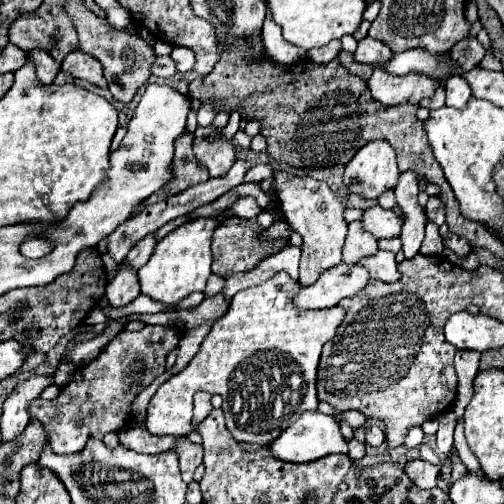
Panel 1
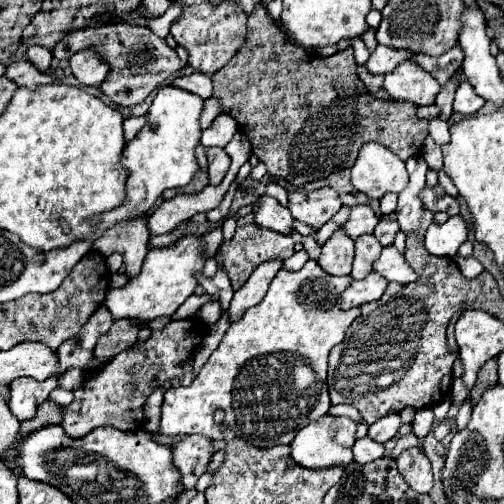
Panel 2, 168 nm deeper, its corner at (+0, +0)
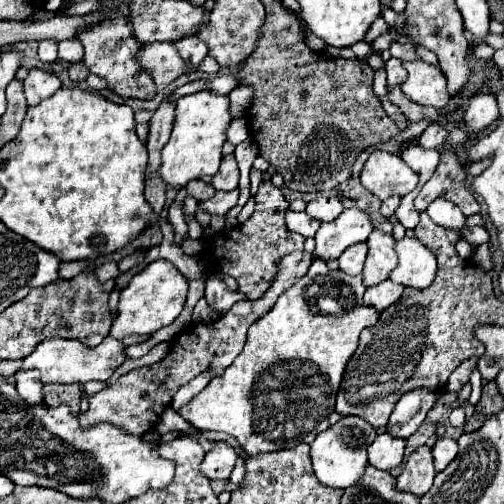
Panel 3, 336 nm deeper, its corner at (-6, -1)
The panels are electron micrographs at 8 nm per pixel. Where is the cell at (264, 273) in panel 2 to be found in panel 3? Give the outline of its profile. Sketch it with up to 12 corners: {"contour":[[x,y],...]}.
{"contour":[[306,251],[274,285],[216,325],[178,335],[170,353],[90,395],[80,425],[150,431],[174,393],[242,353],[248,327],[304,277]]}

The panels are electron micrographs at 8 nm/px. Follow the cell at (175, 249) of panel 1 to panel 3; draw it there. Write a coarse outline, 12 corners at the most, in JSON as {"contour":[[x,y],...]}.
{"contour":[[166,259],[120,293],[110,335],[152,335],[184,309],[188,279]]}

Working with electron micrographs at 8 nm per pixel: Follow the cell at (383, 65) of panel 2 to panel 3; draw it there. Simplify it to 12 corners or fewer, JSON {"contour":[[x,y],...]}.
{"contour":[[400,59],[386,61],[388,89],[408,77]]}

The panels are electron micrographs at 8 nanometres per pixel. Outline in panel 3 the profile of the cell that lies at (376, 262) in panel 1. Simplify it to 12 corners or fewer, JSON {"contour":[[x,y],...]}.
{"contour":[[418,239],[396,241],[394,283],[426,289],[436,257]]}

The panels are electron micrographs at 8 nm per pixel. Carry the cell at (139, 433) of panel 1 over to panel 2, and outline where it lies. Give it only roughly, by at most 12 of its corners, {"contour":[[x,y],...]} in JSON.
{"contour":[[188,434],[172,444],[184,488],[194,488],[212,456],[210,440]]}

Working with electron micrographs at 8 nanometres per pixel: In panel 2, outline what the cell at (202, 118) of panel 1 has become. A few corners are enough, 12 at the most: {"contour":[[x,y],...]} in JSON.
{"contour":[[220,114],[202,130],[202,146],[220,146],[238,130],[236,120]]}

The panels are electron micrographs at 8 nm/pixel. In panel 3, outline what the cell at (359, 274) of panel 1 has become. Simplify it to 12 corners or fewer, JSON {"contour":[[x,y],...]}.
{"contour":[[390,279],[366,289],[364,305],[382,313],[402,297]]}

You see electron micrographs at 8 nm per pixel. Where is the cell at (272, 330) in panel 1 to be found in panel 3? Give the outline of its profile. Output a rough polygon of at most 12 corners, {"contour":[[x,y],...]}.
{"contour":[[314,259],[180,415],[250,457],[330,427],[378,311]]}

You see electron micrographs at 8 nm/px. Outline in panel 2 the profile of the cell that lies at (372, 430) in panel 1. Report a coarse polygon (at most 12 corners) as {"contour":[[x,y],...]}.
{"contour":[[396,412],[382,416],[368,428],[380,444],[394,438],[402,426]]}

